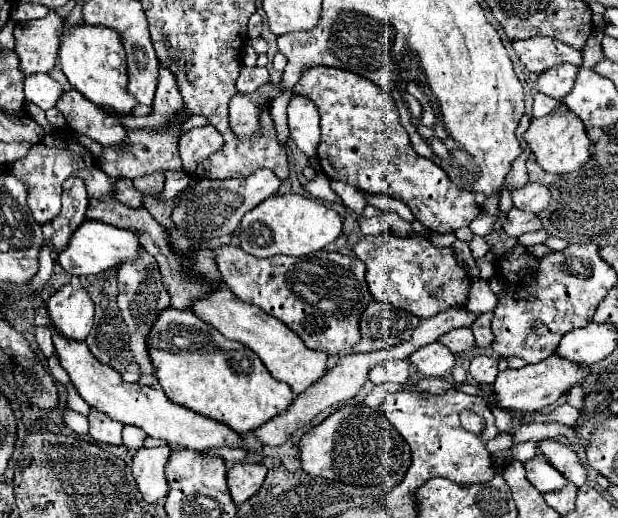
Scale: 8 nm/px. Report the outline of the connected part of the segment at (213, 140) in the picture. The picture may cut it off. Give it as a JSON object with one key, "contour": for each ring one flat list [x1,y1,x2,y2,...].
{"contour":[[214,126,192,128,190,132,186,132,180,138,180,158,184,172,194,174,196,166,218,148,222,148,222,136,216,132]]}

